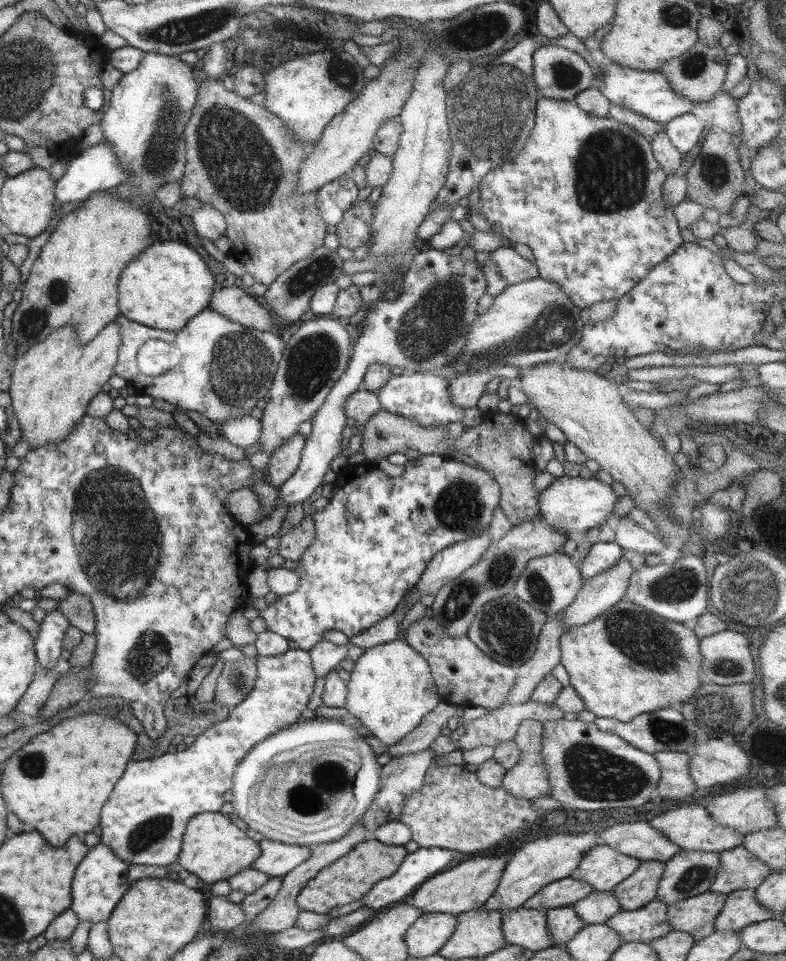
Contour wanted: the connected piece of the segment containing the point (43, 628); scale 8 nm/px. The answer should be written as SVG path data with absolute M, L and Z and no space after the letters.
M56 610L46 614L34 640L37 668L55 667L61 654L61 638L69 626L70 623L67 622L66 617Z

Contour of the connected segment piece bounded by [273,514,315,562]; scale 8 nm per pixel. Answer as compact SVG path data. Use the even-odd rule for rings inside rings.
M304 514L301 522L279 537L279 545L273 555L281 556L285 561L297 561L306 550L309 543L313 541L315 526L311 520L311 514Z

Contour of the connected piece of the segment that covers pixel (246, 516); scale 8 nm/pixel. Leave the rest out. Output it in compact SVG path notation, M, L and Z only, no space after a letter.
M250 488L231 491L225 497L225 508L233 514L233 518L246 527L259 523L261 519L267 518L267 514L261 512L261 504L255 493Z

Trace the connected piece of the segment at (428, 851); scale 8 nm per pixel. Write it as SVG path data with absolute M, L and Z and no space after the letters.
M429 846L429 848L418 847L415 851L407 853L401 861L401 865L397 868L397 871L387 878L381 879L375 883L367 894L363 894L361 897L361 904L365 908L371 908L371 910L383 910L389 906L395 905L401 902L405 896L409 896L413 891L417 890L418 886L434 876L434 874L443 872L445 866L451 860L453 854L451 850L445 850L443 848L437 848L437 846Z

